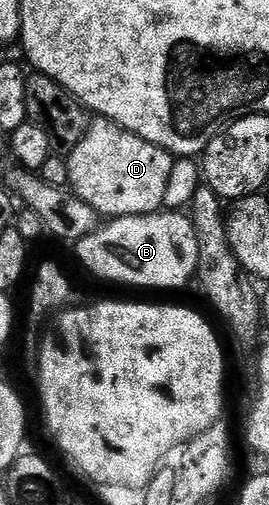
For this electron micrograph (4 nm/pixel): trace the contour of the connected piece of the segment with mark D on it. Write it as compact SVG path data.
M96 118L67 153L66 159L71 191L101 217L141 216L161 211L174 163L172 153L164 148L138 138L114 122Z

